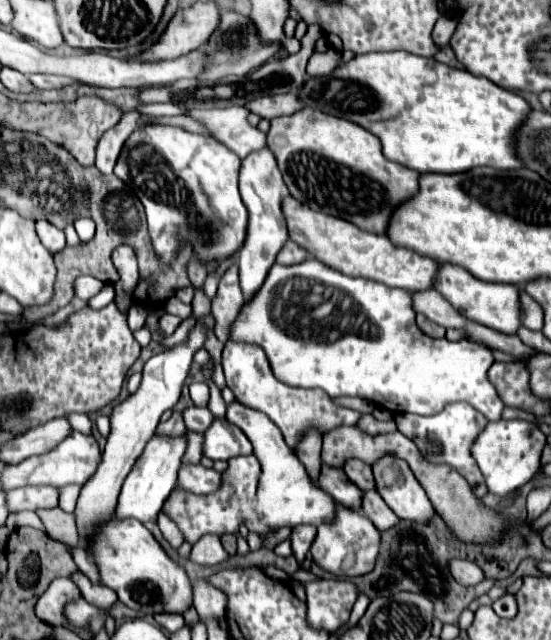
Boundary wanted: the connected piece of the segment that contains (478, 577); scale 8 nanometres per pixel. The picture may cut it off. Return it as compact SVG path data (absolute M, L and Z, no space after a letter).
M454 559L454 565L450 565L450 571L454 573L454 579L460 585L478 585L478 583L482 583L486 579L484 571L472 561Z

